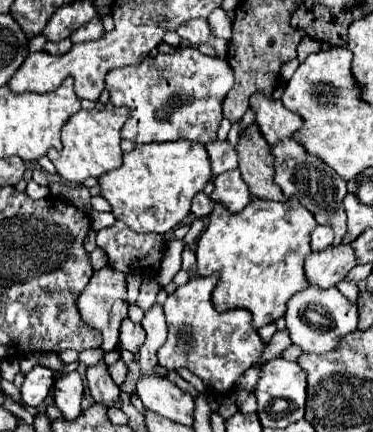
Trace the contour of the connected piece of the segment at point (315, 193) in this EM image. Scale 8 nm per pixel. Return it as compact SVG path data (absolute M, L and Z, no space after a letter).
M292 139L278 141L276 145L270 147L270 153L274 157L274 179L280 185L286 199L298 197L298 201L314 215L314 219L320 225L330 225L334 229L336 235L334 243L342 243L342 237L346 233L346 213L342 211L342 197L346 195L346 183L342 181L342 177L334 175L334 171L326 167L326 163L318 161L316 157L310 157Z

